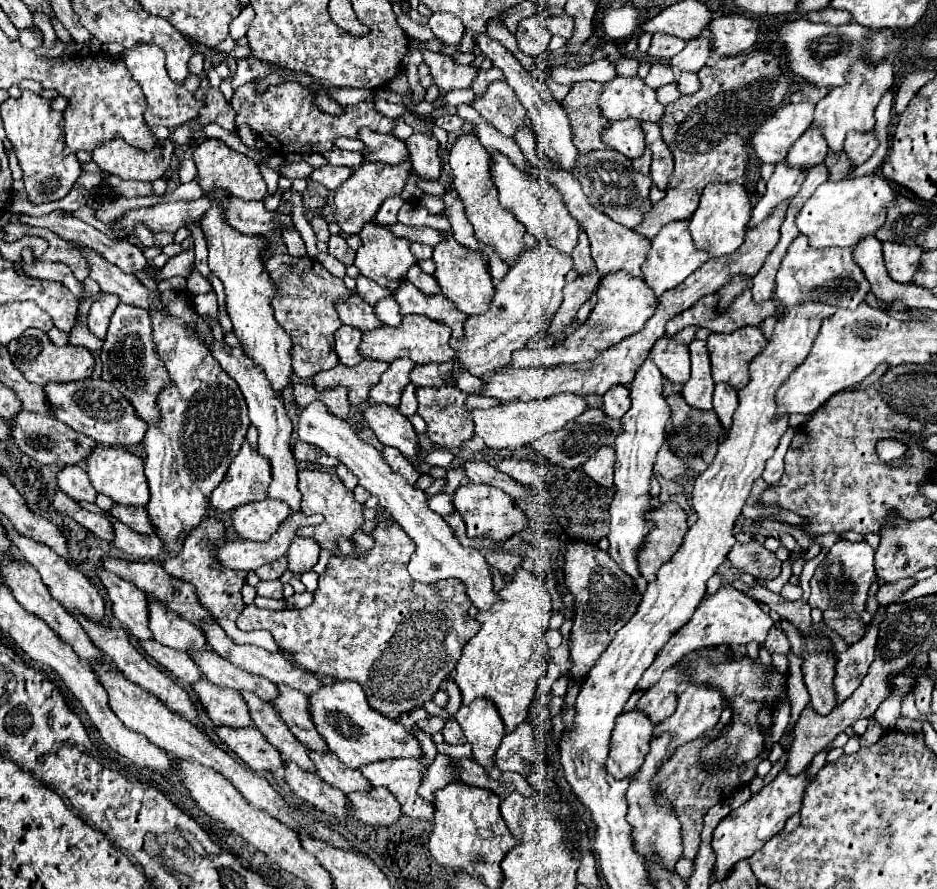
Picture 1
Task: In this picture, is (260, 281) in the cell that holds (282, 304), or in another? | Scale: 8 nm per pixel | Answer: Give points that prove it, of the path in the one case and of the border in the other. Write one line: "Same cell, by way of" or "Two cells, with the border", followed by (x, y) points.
Two cells, with the border (264, 261), (265, 271), (271, 276), (273, 283), (276, 283), (276, 295), (270, 302), (275, 319), (289, 334), (292, 341), (291, 355), (294, 377)

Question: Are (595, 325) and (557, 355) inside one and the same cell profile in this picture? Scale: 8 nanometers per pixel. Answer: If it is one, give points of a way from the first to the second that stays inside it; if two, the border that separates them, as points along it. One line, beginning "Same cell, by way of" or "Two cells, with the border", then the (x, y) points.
Same cell, by way of (577, 354)

